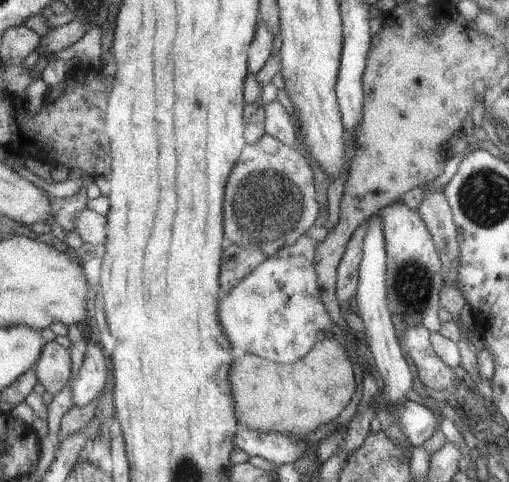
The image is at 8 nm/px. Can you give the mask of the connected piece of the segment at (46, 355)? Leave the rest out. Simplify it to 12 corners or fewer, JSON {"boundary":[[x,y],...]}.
{"boundary":[[48,342],[34,373],[44,391],[61,391],[70,376],[68,349]]}

